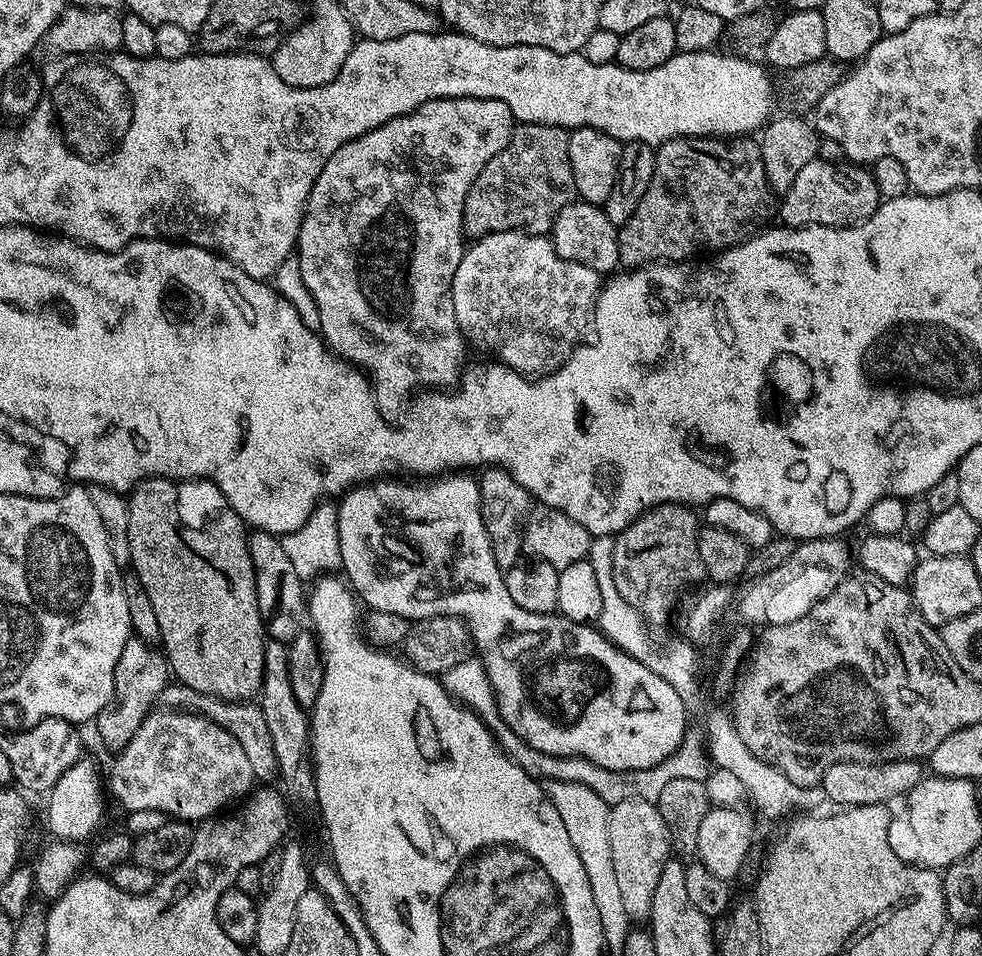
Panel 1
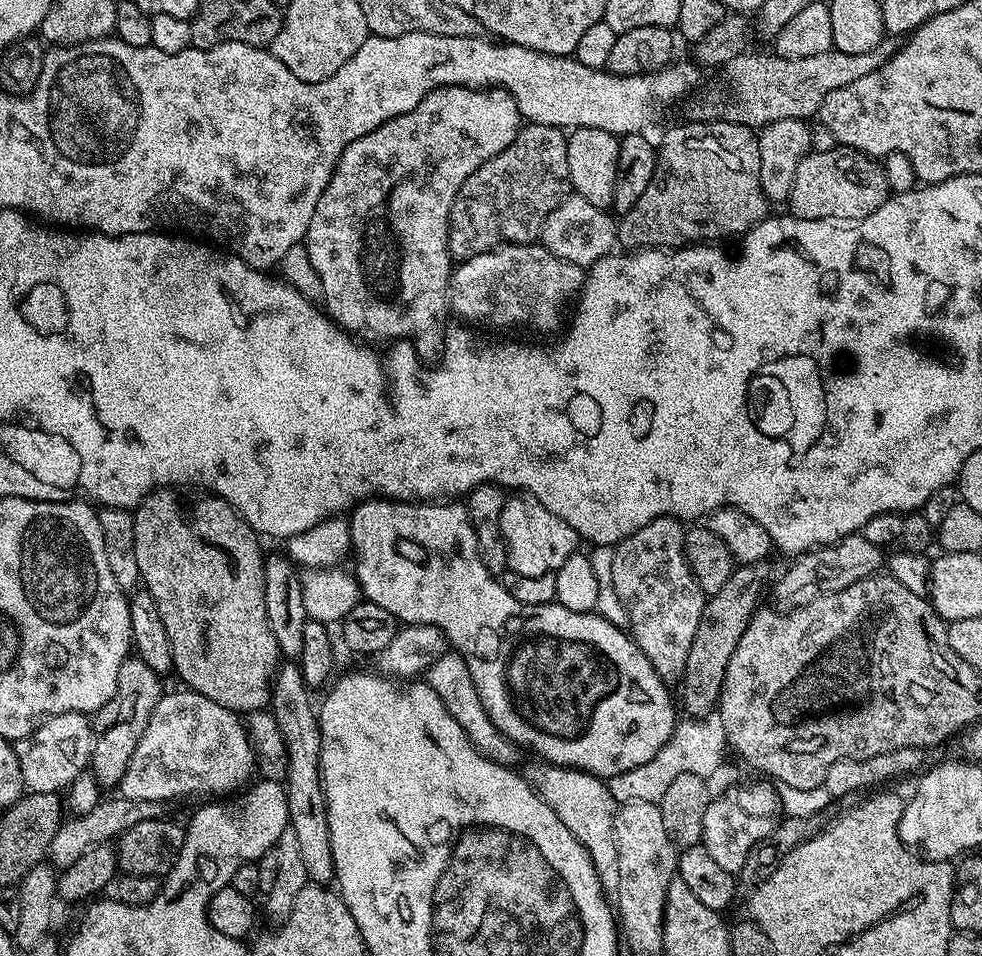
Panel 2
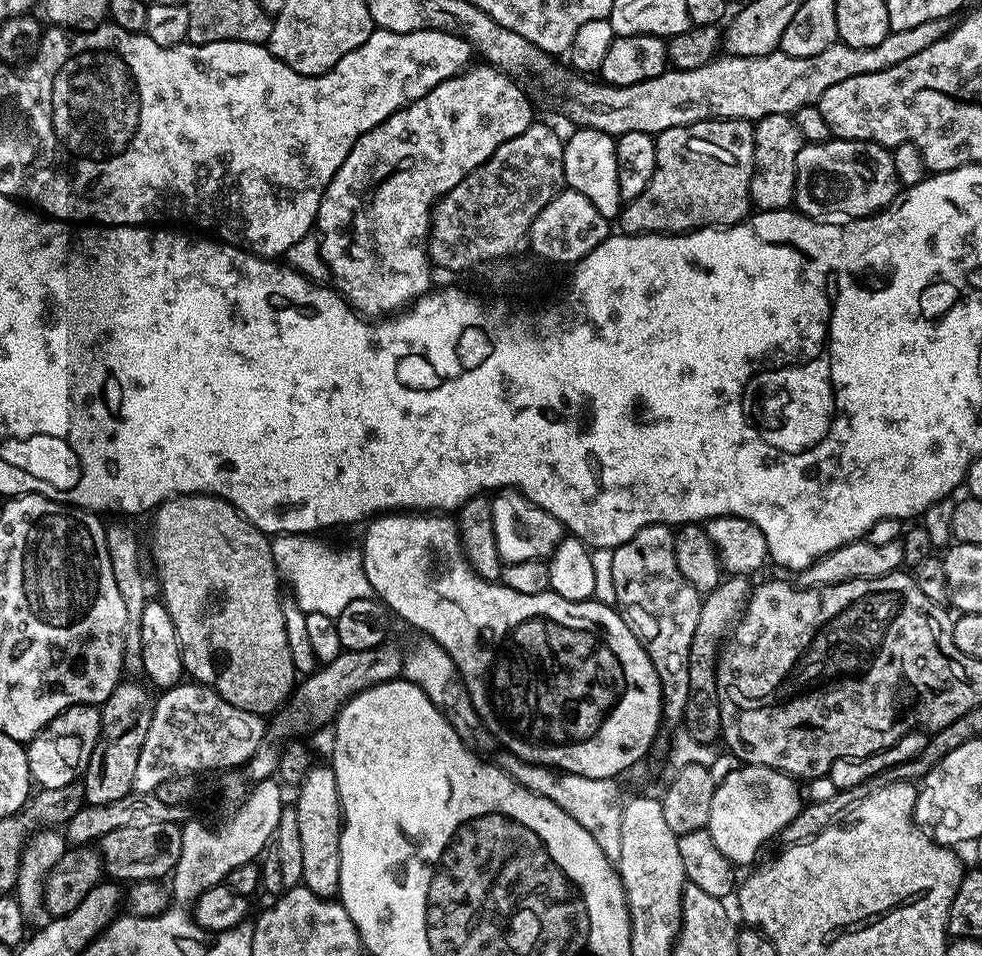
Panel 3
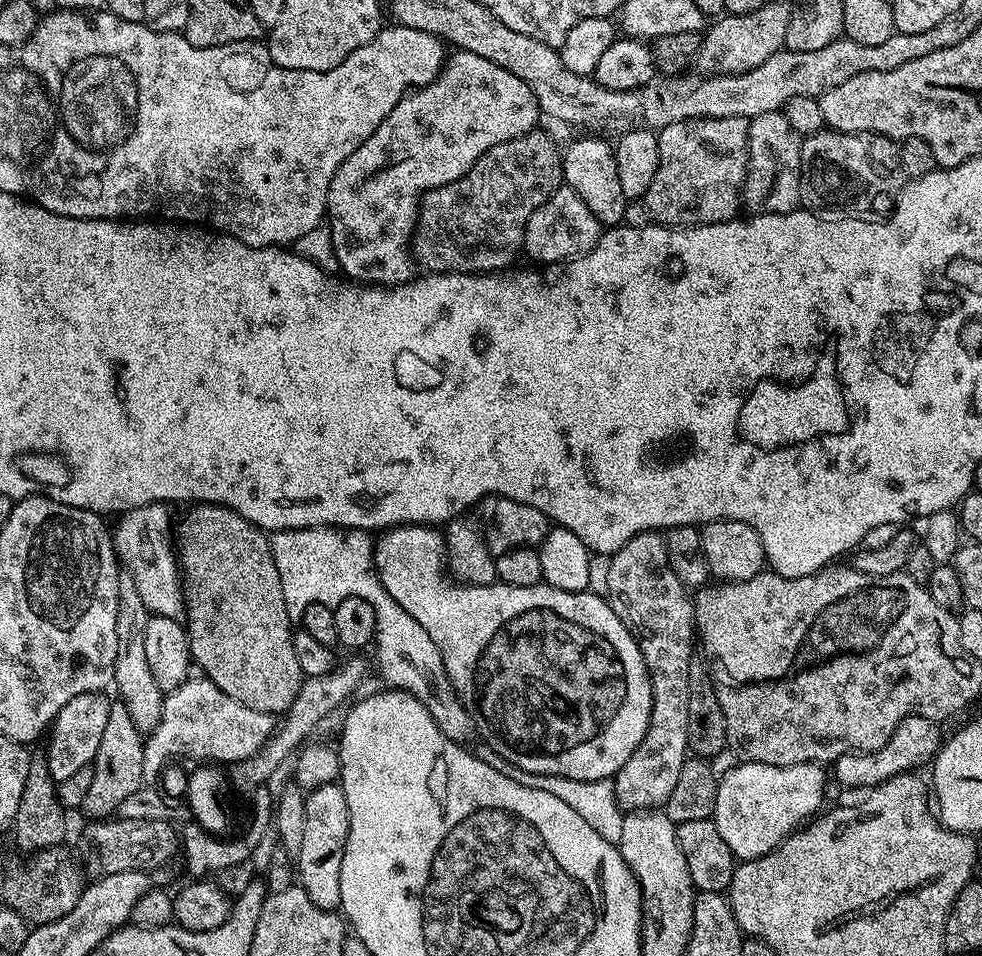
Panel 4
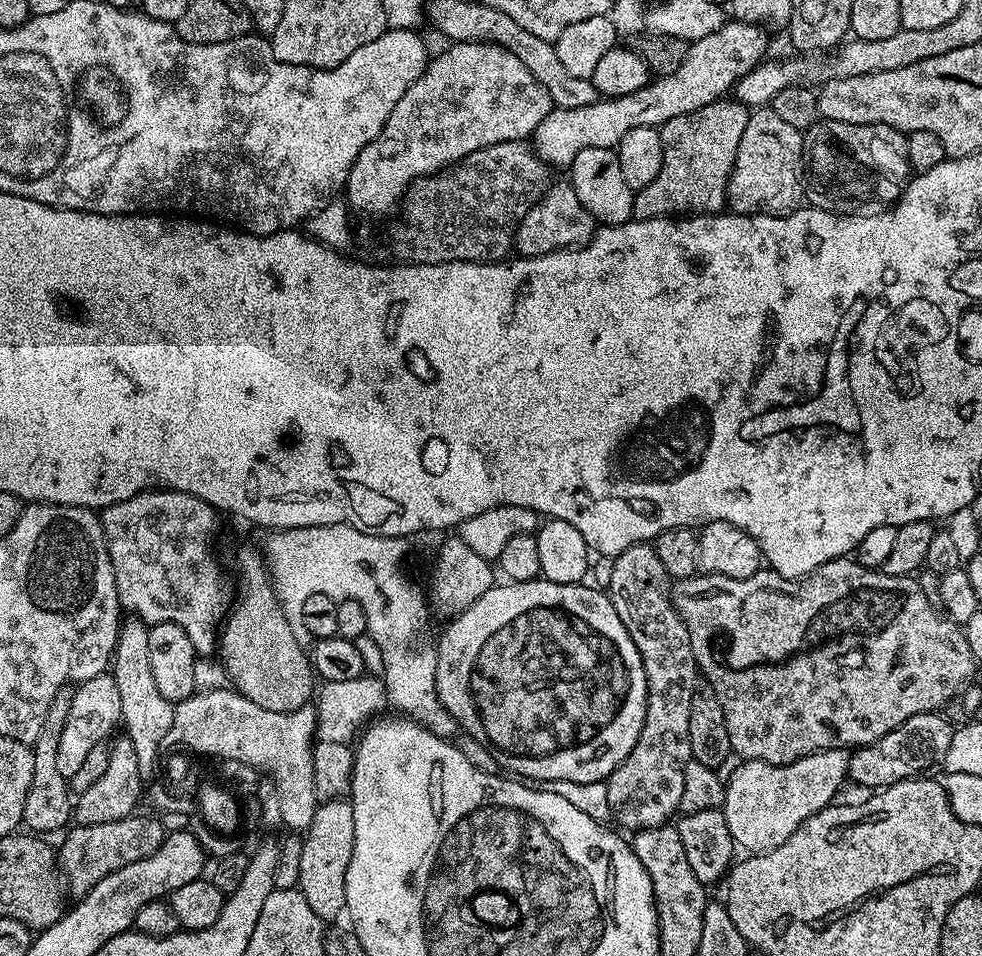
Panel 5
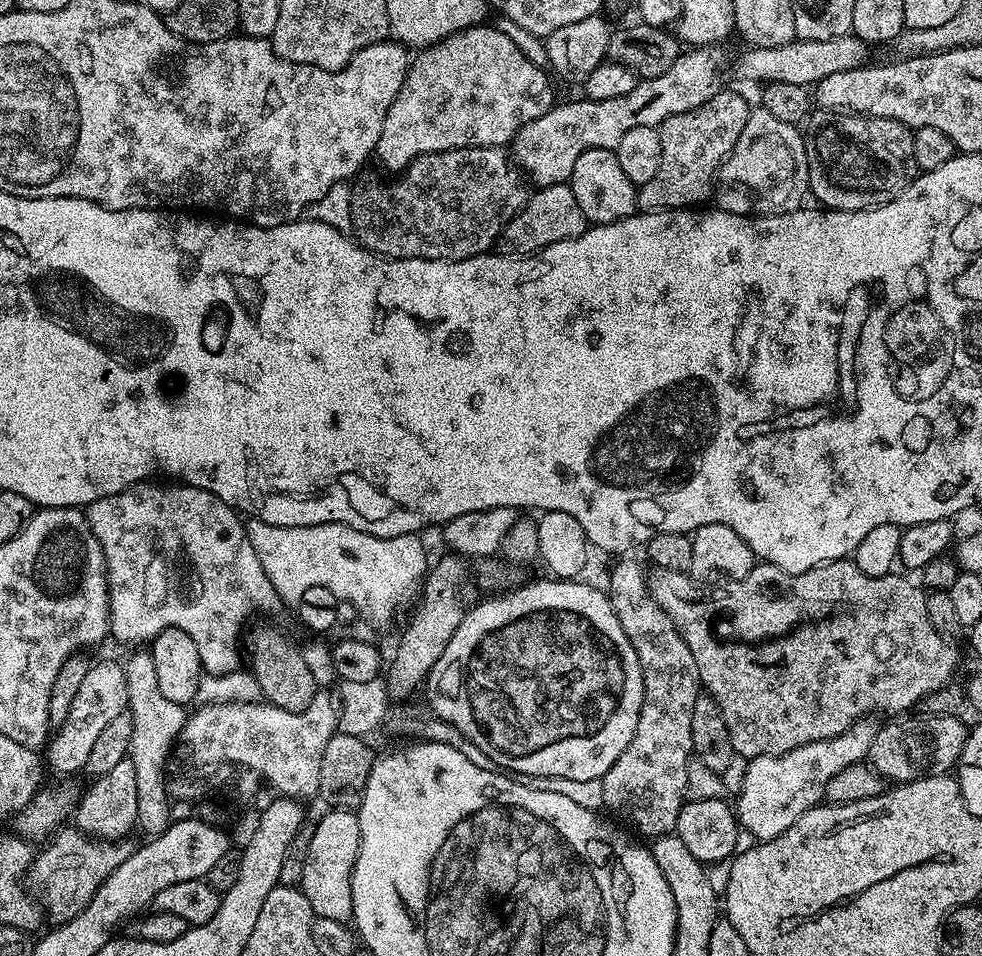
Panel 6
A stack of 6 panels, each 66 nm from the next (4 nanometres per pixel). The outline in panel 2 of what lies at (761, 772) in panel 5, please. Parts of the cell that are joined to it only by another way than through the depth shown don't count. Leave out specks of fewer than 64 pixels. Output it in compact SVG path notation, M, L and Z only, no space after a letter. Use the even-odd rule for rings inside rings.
M741 783L720 796L709 799L706 818L702 818L702 847L722 866L722 870L736 874L742 870L751 846L759 839L766 838L782 816L780 796L771 783Z

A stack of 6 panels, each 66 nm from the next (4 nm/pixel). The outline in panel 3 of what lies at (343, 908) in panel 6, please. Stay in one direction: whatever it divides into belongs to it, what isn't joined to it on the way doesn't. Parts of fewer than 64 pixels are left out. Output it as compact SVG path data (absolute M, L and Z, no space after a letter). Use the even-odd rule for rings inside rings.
M317 763L309 768L298 785L294 807L298 818L298 834L302 841L302 884L314 894L331 900L340 895L340 875L342 874L342 854L340 853L340 833L342 813L340 795L336 789L336 779L327 763Z

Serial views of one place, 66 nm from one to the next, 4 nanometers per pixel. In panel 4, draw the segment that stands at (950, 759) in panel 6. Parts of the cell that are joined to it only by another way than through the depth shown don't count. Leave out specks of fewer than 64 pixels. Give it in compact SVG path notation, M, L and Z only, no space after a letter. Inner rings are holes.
M911 716L902 721L890 734L890 738L881 748L873 752L847 752L834 761L836 780L844 788L864 788L871 790L885 784L890 778L915 773L916 768L931 765L940 751L942 735L941 725L934 720L921 716Z

